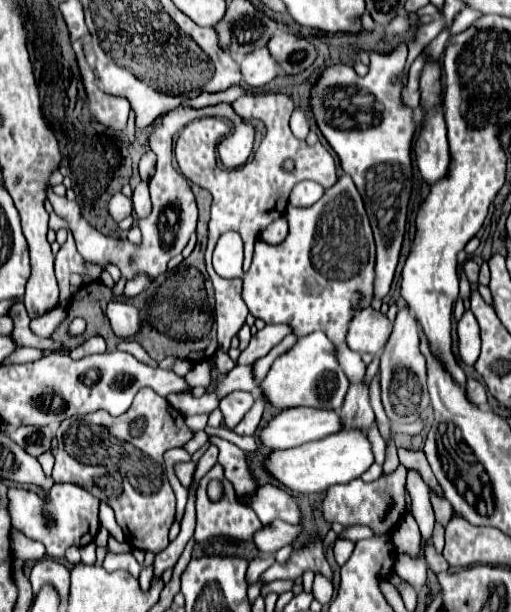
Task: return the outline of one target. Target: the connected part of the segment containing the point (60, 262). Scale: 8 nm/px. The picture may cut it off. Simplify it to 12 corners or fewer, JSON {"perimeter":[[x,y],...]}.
{"perimeter":[[69,231],[55,255],[55,276],[61,287],[61,307],[71,299],[69,279],[86,272],[97,280],[103,270],[89,265],[75,249]]}

